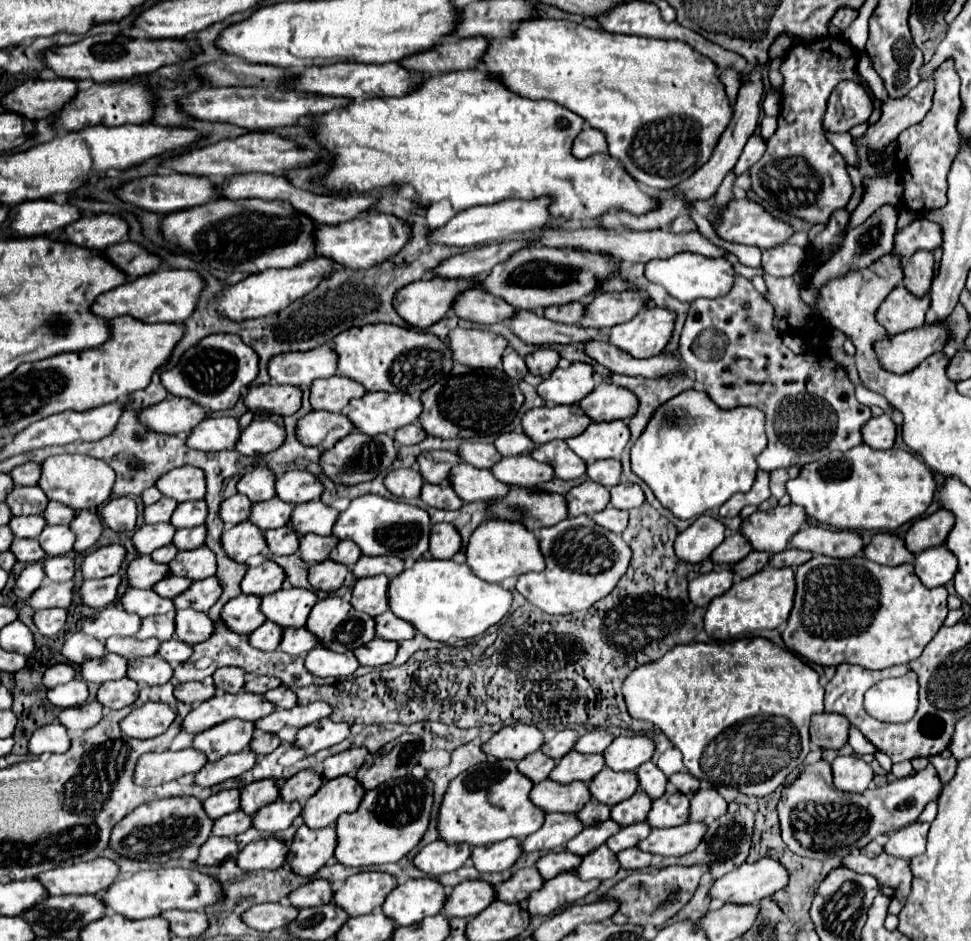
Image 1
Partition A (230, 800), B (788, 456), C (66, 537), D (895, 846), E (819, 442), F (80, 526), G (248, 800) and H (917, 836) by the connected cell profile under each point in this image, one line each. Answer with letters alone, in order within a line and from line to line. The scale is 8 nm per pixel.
A
B E
C
D H
F
G

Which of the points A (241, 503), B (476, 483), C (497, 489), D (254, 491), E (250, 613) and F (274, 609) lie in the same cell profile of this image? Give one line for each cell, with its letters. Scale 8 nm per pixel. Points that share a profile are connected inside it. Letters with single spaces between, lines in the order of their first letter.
A
B C
D
E
F

